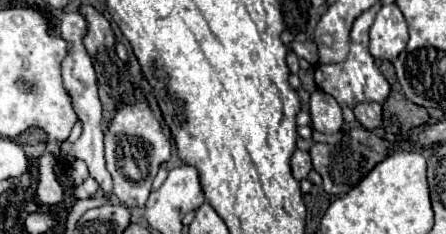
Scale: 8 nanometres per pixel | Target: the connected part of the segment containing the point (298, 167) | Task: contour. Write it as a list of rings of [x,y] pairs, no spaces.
[[[295,150],[295,152],[293,152],[293,158],[291,158],[291,170],[293,170],[293,176],[295,176],[297,180],[307,178],[307,174],[309,174],[309,170],[311,170],[311,156],[309,156],[309,152]]]

